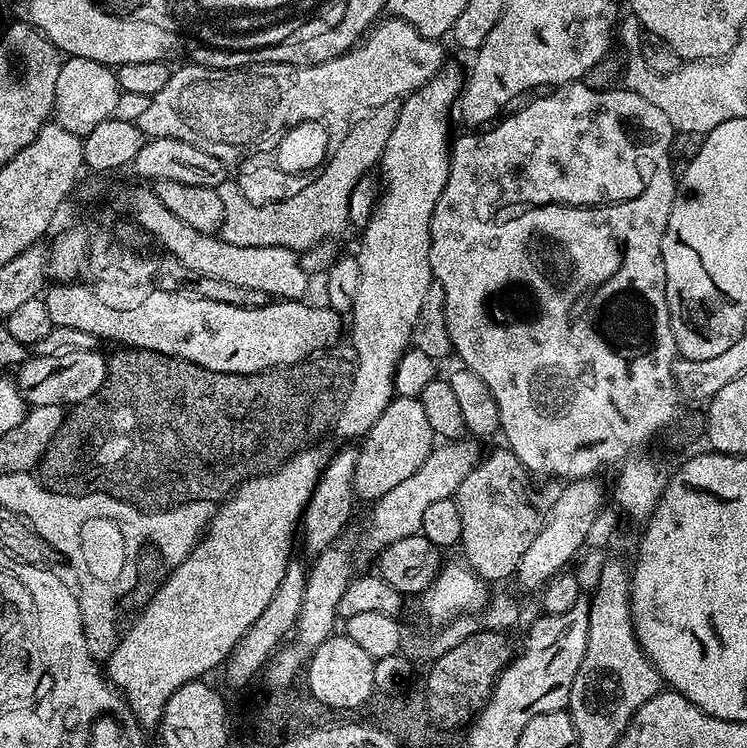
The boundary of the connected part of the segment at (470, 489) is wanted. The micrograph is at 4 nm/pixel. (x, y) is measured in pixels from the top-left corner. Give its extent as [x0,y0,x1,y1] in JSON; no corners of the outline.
[454,446,542,582]

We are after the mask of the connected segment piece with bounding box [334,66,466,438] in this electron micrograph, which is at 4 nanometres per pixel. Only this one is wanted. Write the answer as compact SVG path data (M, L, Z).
M445 66L441 68L434 78L430 78L430 82L426 82L416 92L411 92L409 96L403 97L400 113L398 114L398 122L394 126L394 130L390 133L390 139L386 141L386 150L382 154L379 167L384 168L384 180L388 183L388 189L379 193L376 201L376 209L372 211L372 218L367 224L363 225L364 241L360 244L360 252L355 253L356 261L358 262L358 274L362 274L362 279L358 281L358 294L352 303L352 311L350 319L352 319L352 348L356 351L354 355L354 371L352 374L352 389L346 398L343 408L340 409L339 416L334 421L334 432L340 436L357 436L363 438L367 436L368 431L374 426L374 422L378 422L378 418L382 414L382 410L386 410L386 406L394 398L394 389L396 387L396 367L398 362L408 351L412 344L412 332L416 328L418 316L422 310L422 302L426 302L426 294L428 287L434 283L432 275L432 266L430 264L430 246L432 245L432 234L430 232L430 224L434 208L438 206L438 198L442 194L442 190L448 181L448 157L450 155L450 136L448 140L448 115L453 115L454 105L460 99L460 93L466 83L465 73L459 72L456 68Z

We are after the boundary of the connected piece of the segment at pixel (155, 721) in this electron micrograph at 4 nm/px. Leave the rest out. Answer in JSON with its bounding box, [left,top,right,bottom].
[106,446,329,730]

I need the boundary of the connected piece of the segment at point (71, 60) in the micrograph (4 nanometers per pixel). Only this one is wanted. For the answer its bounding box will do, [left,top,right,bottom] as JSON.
[54,56,120,137]

